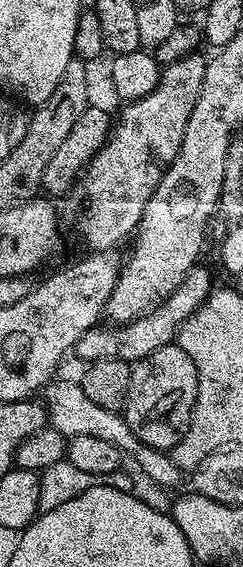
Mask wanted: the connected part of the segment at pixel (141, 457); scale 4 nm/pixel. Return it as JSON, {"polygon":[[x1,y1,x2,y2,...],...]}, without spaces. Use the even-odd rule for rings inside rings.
{"polygon":[[53,381,42,394,42,401,48,411,48,422,59,434,69,440,78,436,95,436,97,440,107,440,108,443,114,444,121,453,131,454,140,468,155,483,162,485,167,490,174,489,173,487,182,478,182,472,174,464,167,451,154,449,153,446,138,440,133,430,126,424,123,415,119,411,101,408,99,404,94,404,94,400,90,400,90,396,86,396,83,385,79,381,60,381]]}

